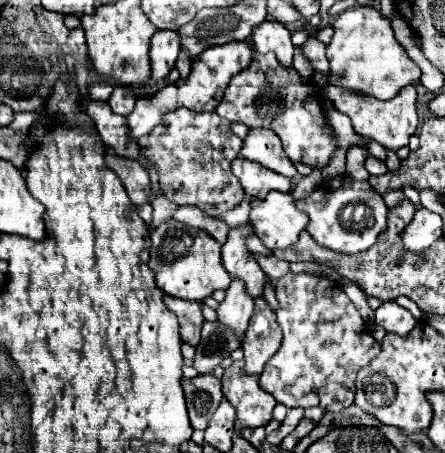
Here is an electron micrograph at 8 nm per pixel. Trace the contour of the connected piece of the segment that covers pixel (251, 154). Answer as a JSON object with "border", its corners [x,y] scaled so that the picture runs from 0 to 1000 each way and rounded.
{"border":[[[566,283],[557,300],[548,305],[539,340],[566,358],[593,362],[598,371],[638,384],[647,393],[661,393],[670,380],[661,362],[647,353],[647,344],[634,331],[629,305],[602,287],[602,283]]]}

